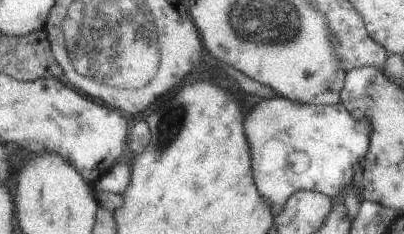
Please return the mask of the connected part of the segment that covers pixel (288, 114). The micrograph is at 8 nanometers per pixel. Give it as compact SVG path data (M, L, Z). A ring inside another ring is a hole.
M287 97L261 100L246 120L247 140L251 143L254 175L259 190L271 202L275 216L287 208L287 202L299 191L314 191L331 199L339 197L355 183L356 166L370 154L374 125L367 119L358 120L344 106L315 105L293 101Z

